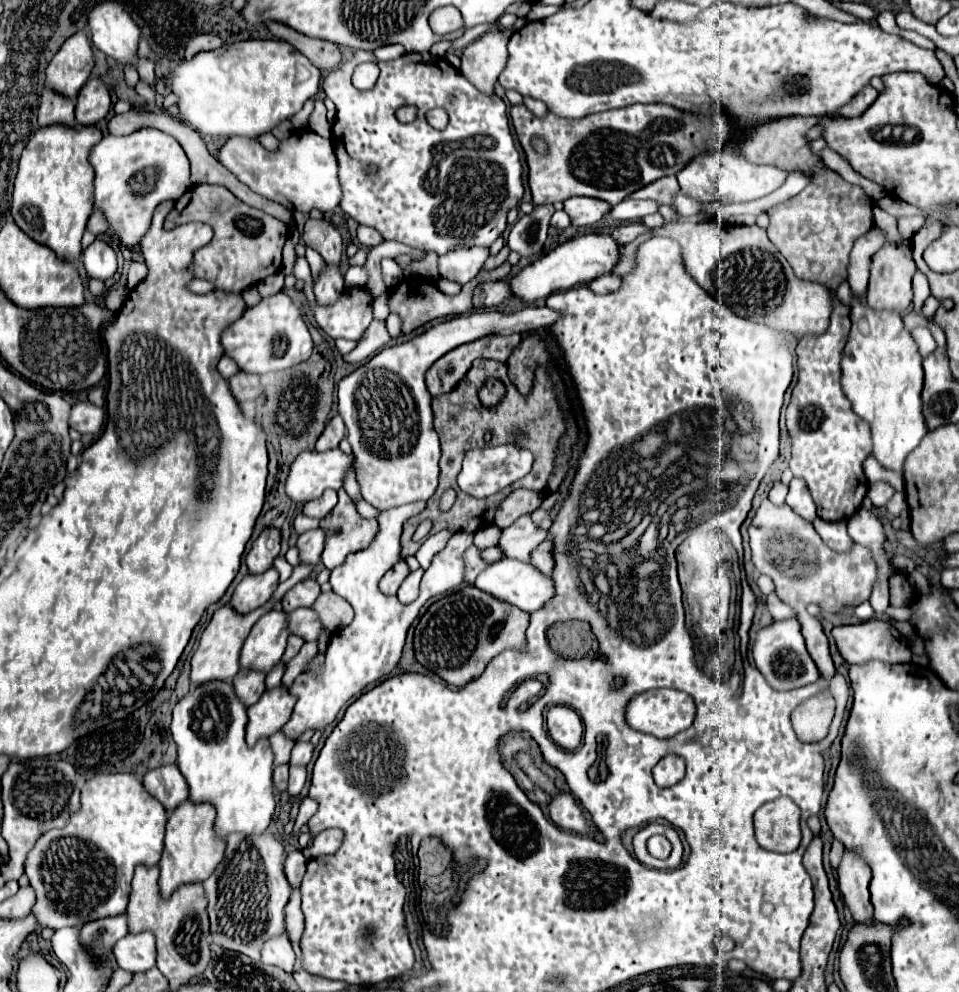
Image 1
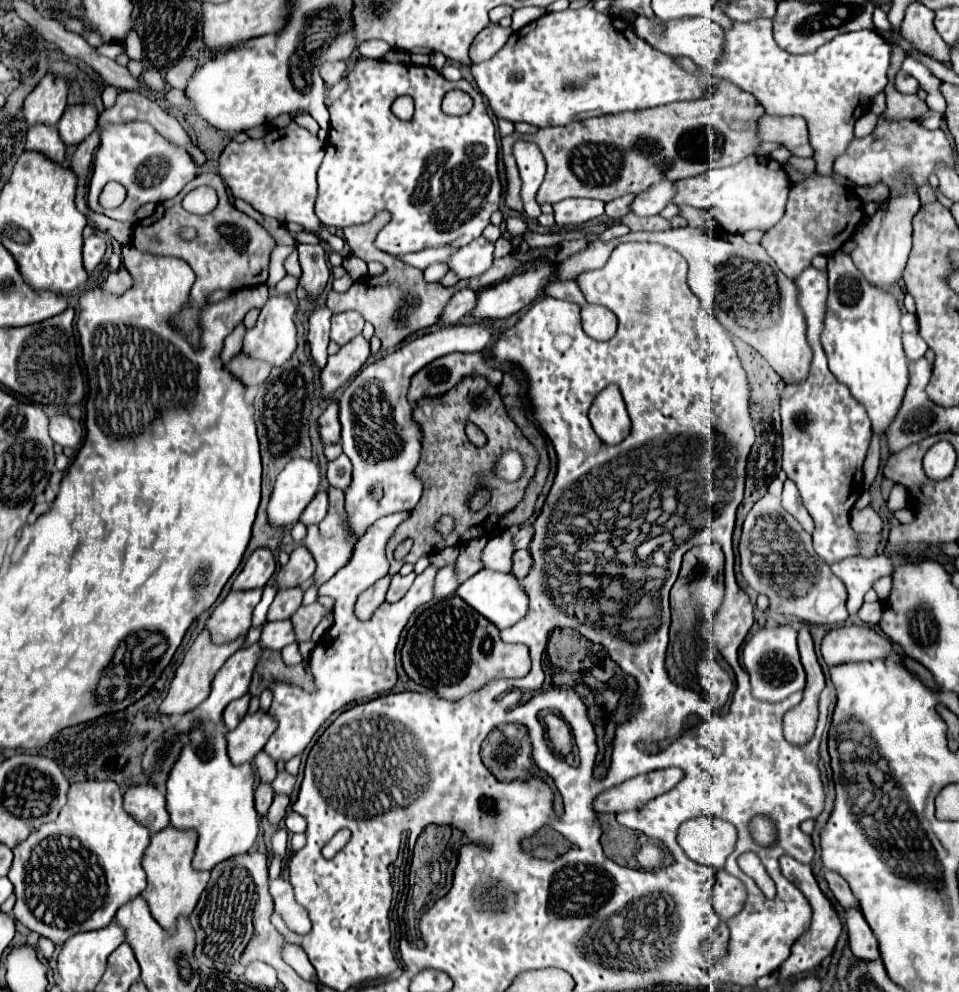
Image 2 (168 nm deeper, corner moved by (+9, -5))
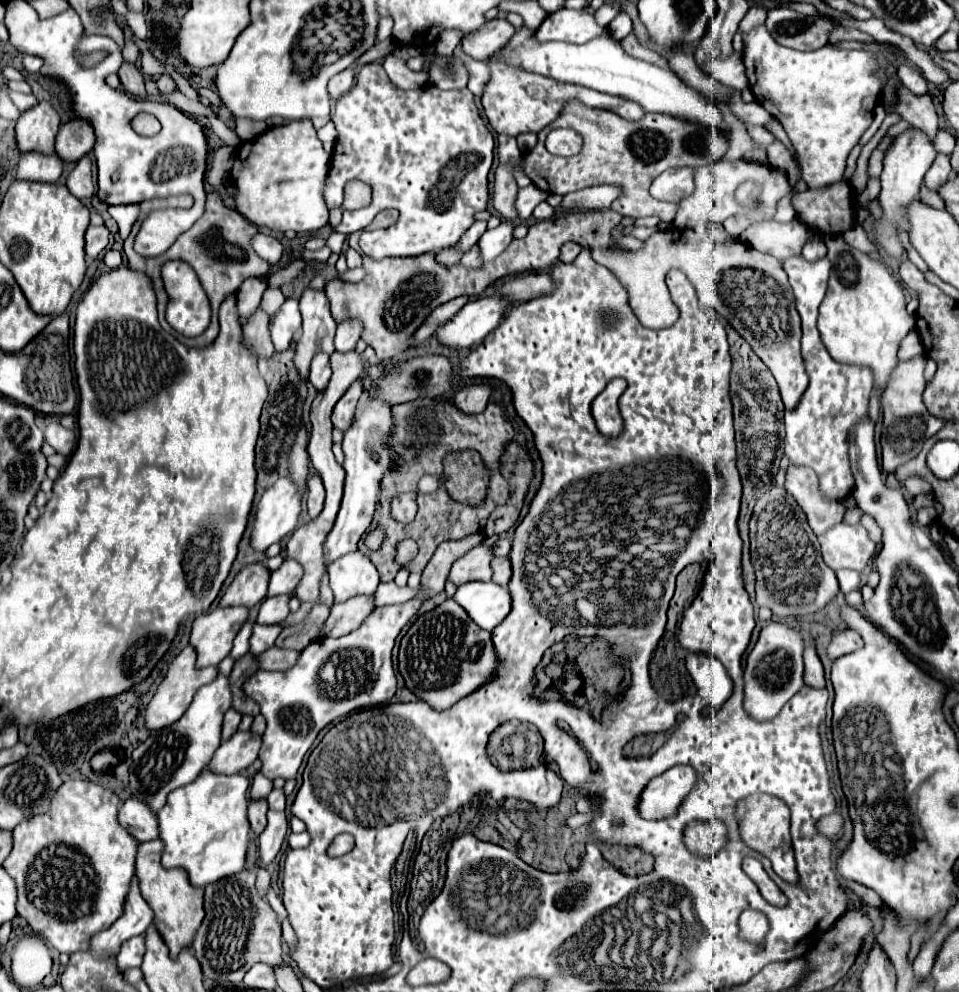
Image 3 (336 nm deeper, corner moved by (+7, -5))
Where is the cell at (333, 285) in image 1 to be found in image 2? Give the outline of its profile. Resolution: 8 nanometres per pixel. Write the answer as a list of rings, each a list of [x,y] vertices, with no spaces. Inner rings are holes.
[[[317,305],[311,313],[309,319],[309,353],[311,359],[315,361],[315,365],[319,369],[323,369],[327,365],[327,345],[329,345],[329,319],[331,319],[331,311],[325,305]]]

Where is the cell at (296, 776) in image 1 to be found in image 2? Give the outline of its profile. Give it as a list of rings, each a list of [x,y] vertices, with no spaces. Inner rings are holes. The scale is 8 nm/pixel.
[[[275,795],[271,807],[269,807],[269,813],[267,813],[267,819],[273,827],[279,827],[279,823],[283,821],[285,813],[287,813],[287,805],[289,805],[289,797],[287,795]]]

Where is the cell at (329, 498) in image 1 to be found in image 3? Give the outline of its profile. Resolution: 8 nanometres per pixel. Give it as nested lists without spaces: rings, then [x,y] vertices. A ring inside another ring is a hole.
[[[311,477],[307,481],[307,511],[311,519],[315,519],[321,513],[323,503],[325,503],[325,489],[321,477]]]

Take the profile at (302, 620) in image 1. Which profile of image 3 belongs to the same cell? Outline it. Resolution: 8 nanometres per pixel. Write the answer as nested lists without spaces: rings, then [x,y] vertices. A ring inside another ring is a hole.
[[[255,625],[253,635],[249,639],[249,643],[251,643],[249,651],[255,655],[267,651],[269,647],[273,647],[279,633],[281,633],[281,625]]]

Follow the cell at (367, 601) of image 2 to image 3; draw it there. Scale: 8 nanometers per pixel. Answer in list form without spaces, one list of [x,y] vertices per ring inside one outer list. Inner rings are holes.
[[[357,595],[345,603],[335,603],[331,615],[325,621],[321,635],[323,637],[341,637],[357,629],[375,609],[375,595]]]

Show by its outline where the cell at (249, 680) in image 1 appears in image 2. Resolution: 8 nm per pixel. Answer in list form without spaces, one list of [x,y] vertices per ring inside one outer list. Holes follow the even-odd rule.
[[[245,695],[245,697],[241,697],[241,699],[237,699],[237,701],[231,701],[227,707],[225,707],[225,711],[223,711],[223,721],[225,721],[225,727],[229,729],[229,731],[233,731],[237,725],[239,725],[239,721],[245,717],[245,713],[247,713],[247,707],[249,707],[249,695]]]

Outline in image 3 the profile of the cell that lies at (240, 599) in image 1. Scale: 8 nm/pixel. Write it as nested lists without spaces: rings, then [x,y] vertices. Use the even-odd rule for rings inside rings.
[[[215,607],[193,621],[191,645],[197,651],[197,667],[217,665],[229,655],[233,639],[247,621],[247,607]]]

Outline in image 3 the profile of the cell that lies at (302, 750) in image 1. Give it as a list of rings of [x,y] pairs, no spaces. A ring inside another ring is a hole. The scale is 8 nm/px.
[[[273,789],[267,797],[267,803],[271,809],[285,809],[285,791],[283,789]]]

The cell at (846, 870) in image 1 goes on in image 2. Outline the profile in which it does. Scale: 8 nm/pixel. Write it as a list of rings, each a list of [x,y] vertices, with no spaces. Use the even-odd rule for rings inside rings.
[[[847,909],[847,929],[849,929],[849,947],[859,961],[875,961],[881,957],[877,937],[867,925],[865,917],[857,909]]]

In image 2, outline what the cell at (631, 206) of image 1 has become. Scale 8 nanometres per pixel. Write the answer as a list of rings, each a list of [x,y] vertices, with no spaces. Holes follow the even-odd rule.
[[[673,181],[653,183],[647,191],[639,193],[631,203],[631,213],[635,215],[657,215],[675,197],[677,189]]]

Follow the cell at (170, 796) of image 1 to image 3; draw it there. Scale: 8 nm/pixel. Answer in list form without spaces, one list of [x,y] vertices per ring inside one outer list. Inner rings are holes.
[[[129,797],[119,809],[119,823],[139,841],[153,841],[159,839],[159,823],[157,813],[147,809],[137,797]]]

